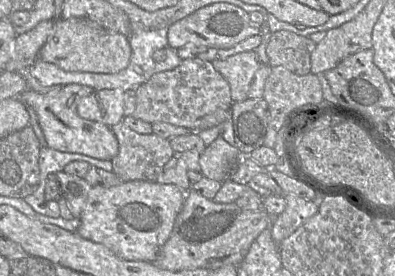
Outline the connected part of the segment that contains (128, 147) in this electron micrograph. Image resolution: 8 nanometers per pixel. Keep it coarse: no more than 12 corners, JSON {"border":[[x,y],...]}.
{"border":[[110,127],[122,182],[156,181],[175,155],[169,140]]}

